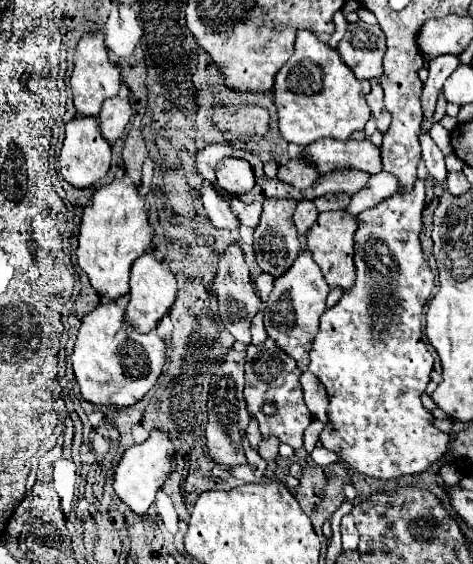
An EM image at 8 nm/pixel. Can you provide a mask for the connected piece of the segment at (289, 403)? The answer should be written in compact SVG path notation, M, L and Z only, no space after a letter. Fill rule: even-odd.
M266 338L266 342L262 342L262 344L256 344L256 346L248 344L244 368L246 368L246 386L244 386L246 406L248 406L250 416L258 422L262 438L266 440L270 436L276 436L280 442L290 444L292 448L302 448L302 432L312 422L312 416L310 416L304 400L302 400L302 386L298 382L300 370L296 368L296 360L292 360L292 356L288 356L272 338Z

